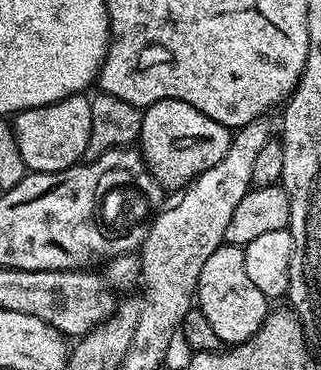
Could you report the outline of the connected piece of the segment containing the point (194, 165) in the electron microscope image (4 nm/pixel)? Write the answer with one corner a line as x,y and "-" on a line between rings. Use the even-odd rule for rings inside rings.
160,100
151,105
150,108
144,109
141,114
139,155
144,160
149,173
162,189
184,189
185,185
190,184
199,174
203,174
203,170
211,170
211,166
215,166
215,162
219,162
219,158
223,158
223,154
227,154
230,139
230,129
215,122
215,118
207,118
207,114
195,110
195,106
187,106
187,102

